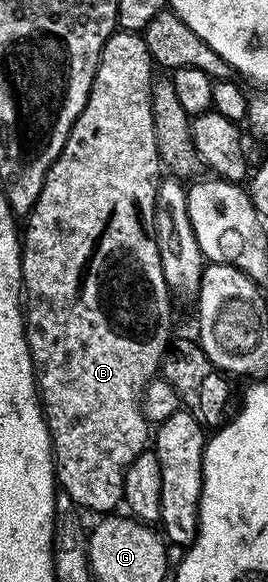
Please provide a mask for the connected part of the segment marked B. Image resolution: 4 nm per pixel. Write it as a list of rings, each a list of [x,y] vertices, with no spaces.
[[[115,30],[108,37],[104,49],[100,53],[100,61],[96,69],[96,77],[92,81],[92,89],[88,101],[84,105],[84,113],[72,125],[68,133],[68,141],[56,157],[56,161],[48,169],[44,177],[44,185],[40,197],[34,202],[34,210],[28,216],[30,224],[24,227],[22,241],[22,285],[24,288],[24,318],[28,324],[26,338],[30,341],[30,356],[34,359],[36,382],[42,405],[42,413],[46,417],[54,449],[56,464],[56,479],[61,490],[68,492],[74,498],[79,508],[98,513],[110,513],[117,503],[123,502],[122,490],[126,471],[136,461],[141,451],[147,450],[148,422],[142,412],[143,392],[146,384],[159,374],[162,358],[166,356],[171,346],[170,330],[174,327],[174,311],[170,308],[172,292],[165,283],[160,253],[157,251],[157,241],[148,226],[147,213],[154,211],[154,199],[160,182],[160,160],[156,133],[154,132],[154,114],[152,113],[152,89],[156,78],[156,64],[150,58],[146,42],[141,34],[132,31]]]

